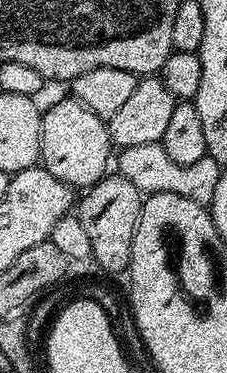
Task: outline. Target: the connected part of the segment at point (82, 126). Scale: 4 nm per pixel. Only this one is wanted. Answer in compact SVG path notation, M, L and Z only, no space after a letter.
M68 99L69 101L57 101L53 106L48 110L47 108L42 112L41 115L41 159L40 164L44 166L44 169L47 172L50 172L51 175L55 177L57 180L61 180L65 185L72 187L77 191L85 191L89 189L90 186L96 184L98 180L102 177L106 176L107 170L109 168L108 165L111 165L111 157L109 161L109 149L111 150L111 142L109 140L109 126L106 122L101 120L99 115L95 115L92 111L87 108L83 103L79 103L75 99Z

